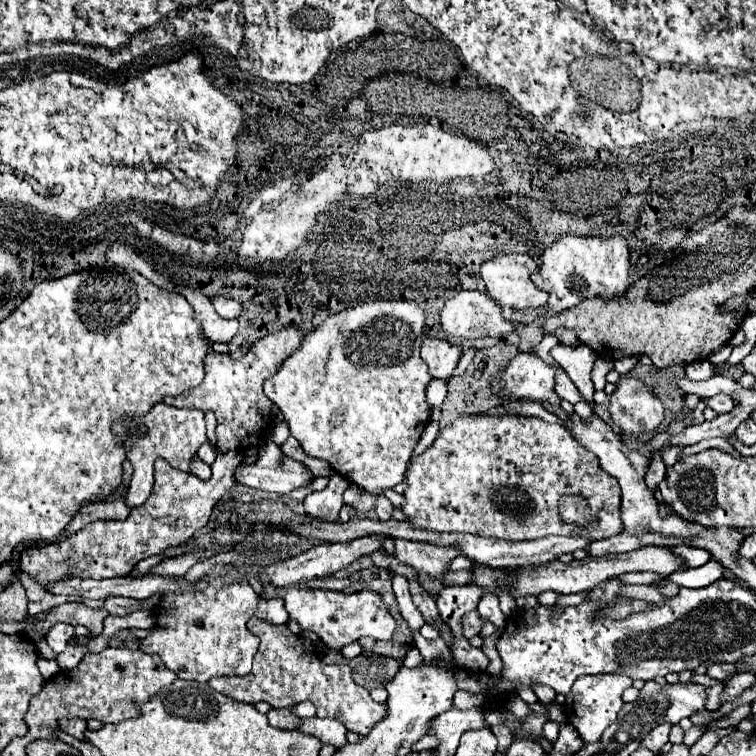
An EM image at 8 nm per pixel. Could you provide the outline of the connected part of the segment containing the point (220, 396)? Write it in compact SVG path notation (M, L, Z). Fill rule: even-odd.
M285 329L285 331L279 331L279 333L273 333L273 335L267 335L259 341L253 343L253 347L247 351L247 355L243 355L241 359L233 361L229 359L229 355L219 355L219 353L209 353L205 357L205 379L201 385L197 385L195 389L189 389L185 391L185 395L177 395L177 397L169 397L169 405L175 405L175 407L195 407L195 409L201 409L201 411L213 411L217 415L217 449L219 453L227 453L227 451L243 451L247 449L249 445L261 445L269 431L273 429L273 403L271 399L267 399L267 395L263 393L263 383L275 375L279 371L279 365L283 365L283 361L301 347L305 339L305 333L299 331L299 329Z

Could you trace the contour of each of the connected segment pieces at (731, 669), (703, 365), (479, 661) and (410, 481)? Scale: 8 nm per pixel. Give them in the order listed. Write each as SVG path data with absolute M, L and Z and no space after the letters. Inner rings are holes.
M719 663L719 665L711 665L707 669L707 675L713 677L713 679L717 679L717 681L725 681L733 673L737 673L737 665L731 665L731 663Z
M707 359L705 361L695 361L695 363L685 367L685 375L691 381L705 381L705 379L713 377L713 373L715 373L715 369L713 369L713 365Z
M465 637L455 639L455 643L453 643L453 655L455 655L455 665L457 665L459 669L485 671L487 665L489 665L487 655L485 655L481 649L471 647Z
M469 415L459 417L457 423L439 431L437 439L415 459L411 457L405 471L407 489L403 491L403 507L407 521L415 529L429 529L437 533L469 533L495 537L505 541L529 541L547 535L583 535L589 539L607 539L623 531L619 483L599 467L599 459L583 449L559 423L547 423L539 417L521 415ZM579 495L587 501L591 517L587 527L565 523L559 515L559 497Z

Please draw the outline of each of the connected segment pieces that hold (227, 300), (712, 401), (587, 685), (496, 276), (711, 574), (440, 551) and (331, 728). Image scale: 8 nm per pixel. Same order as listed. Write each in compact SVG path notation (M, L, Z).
M213 295L211 302L221 317L228 319L238 319L242 312L242 305L239 301L231 299L231 297L223 297L223 295Z
M719 393L719 395L715 395L715 397L709 397L707 401L707 407L711 407L717 415L719 413L727 413L727 411L731 411L735 405L733 405L733 399L729 397L729 395L725 395L725 393Z
M615 673L583 675L573 683L571 693L567 693L565 699L565 715L567 715L567 723L575 727L583 743L597 741L603 735L603 731L617 719L617 713L623 707L621 695L627 687L631 687L631 679L627 679L627 675L615 675Z
M507 253L507 255L497 255L489 261L485 261L481 265L481 279L487 285L489 295L503 307L511 307L511 309L533 309L533 307L541 307L547 303L547 293L537 289L535 283L531 281L531 273L535 273L539 269L539 265L533 261L533 257L525 255L525 253Z
M709 561L707 565L703 567L697 567L697 569L683 569L679 573L673 573L669 575L669 579L675 579L677 585L681 587L689 587L689 589L701 589L701 587L707 587L715 581L719 581L723 577L723 567Z
M395 539L395 557L417 569L419 581L439 581L447 573L447 565L459 555L459 547L435 547L423 541Z
M319 717L303 719L299 729L303 733L319 737L323 741L323 745L333 745L335 749L339 749L347 743L347 739L345 739L347 729L337 719L319 719Z

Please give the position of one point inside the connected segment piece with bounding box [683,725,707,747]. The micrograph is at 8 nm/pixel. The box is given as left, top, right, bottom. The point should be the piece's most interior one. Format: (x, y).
(696, 731)

